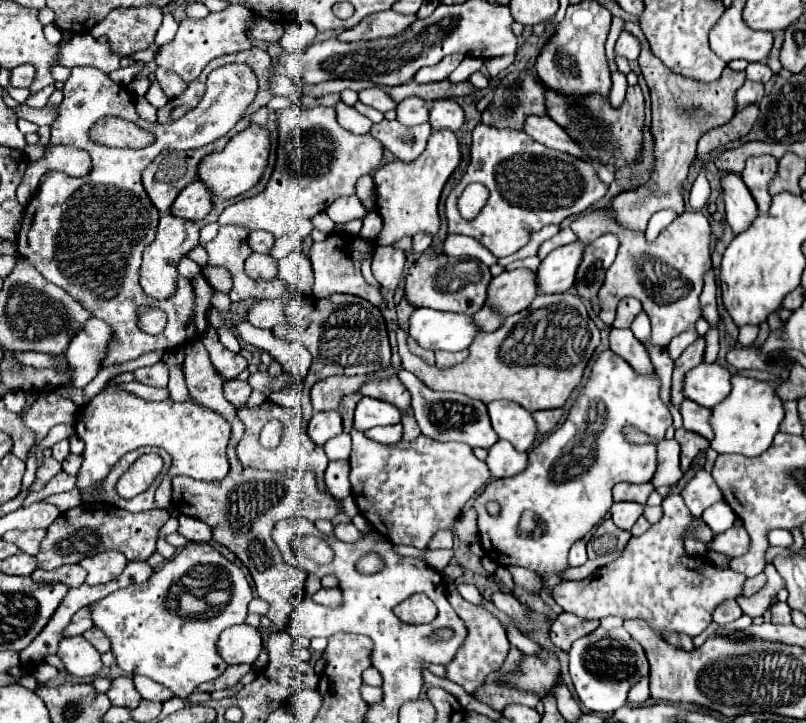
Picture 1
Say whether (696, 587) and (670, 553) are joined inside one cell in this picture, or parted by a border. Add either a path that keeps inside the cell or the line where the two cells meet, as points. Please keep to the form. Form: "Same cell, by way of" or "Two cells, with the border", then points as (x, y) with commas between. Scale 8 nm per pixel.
Same cell, by way of (691, 574)

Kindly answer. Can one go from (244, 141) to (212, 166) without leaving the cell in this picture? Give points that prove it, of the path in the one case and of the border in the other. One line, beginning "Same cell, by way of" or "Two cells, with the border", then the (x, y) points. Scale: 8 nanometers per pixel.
Same cell, by way of (227, 158)

